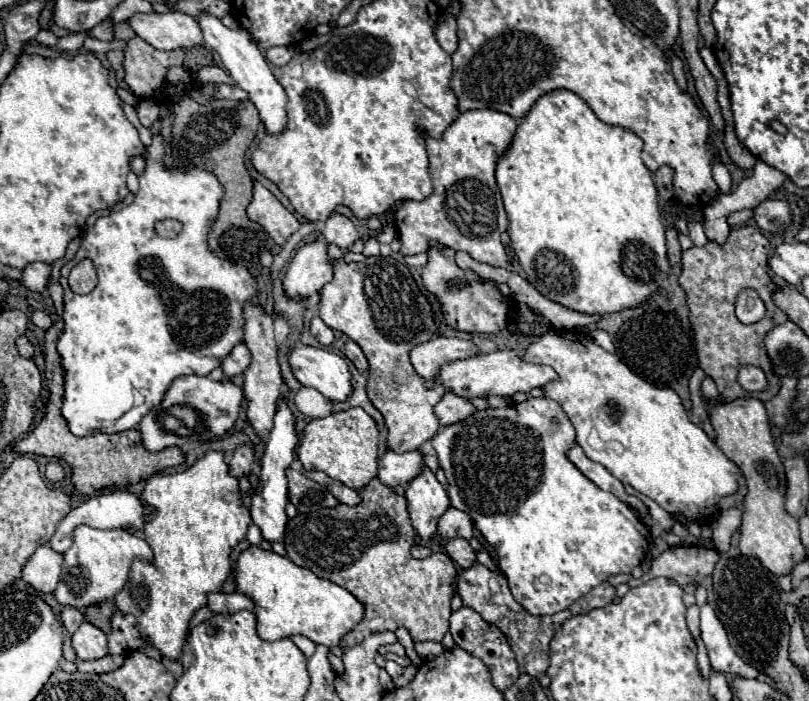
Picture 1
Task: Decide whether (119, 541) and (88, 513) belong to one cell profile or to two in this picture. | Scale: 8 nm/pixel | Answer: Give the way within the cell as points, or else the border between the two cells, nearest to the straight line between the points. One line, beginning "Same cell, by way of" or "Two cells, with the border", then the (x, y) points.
Two cells, with the border (63, 553), (72, 547), (73, 535), (79, 525), (88, 525), (102, 530), (120, 529), (121, 531), (131, 532)

